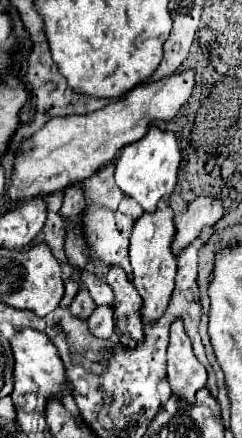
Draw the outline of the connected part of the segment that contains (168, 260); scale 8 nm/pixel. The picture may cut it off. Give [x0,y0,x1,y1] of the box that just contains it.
[129,199,177,323]

